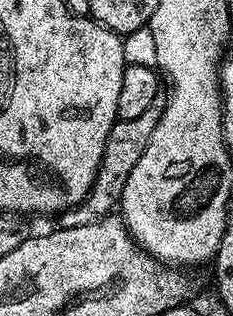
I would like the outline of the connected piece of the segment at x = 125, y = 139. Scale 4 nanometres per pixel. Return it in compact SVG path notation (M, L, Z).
M166 98L152 100L152 108L147 108L136 120L117 121L108 132L108 140L104 144L104 156L100 160L100 168L96 172L96 180L88 192L88 196L79 206L65 210L60 216L61 228L80 228L80 224L92 224L100 218L107 217L110 210L121 203L124 196L124 184L128 184L128 176L132 176L132 168L136 168L140 156L144 156L144 148L148 148L148 140L152 140L152 132L156 132L156 124L160 124L160 116L166 107Z

